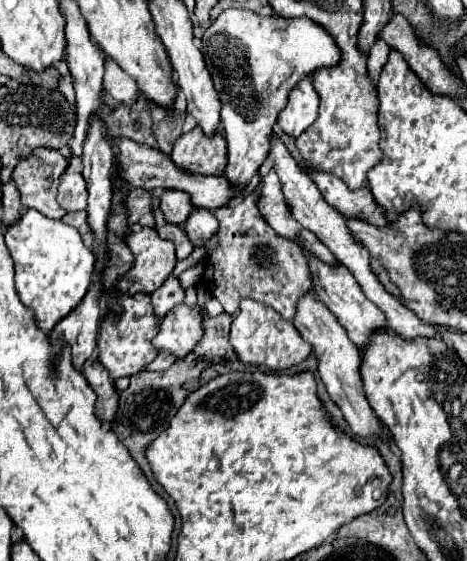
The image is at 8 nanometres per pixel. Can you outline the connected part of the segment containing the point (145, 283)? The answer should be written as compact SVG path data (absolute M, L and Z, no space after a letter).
M147 226L133 228L133 232L127 236L127 246L135 256L135 266L119 282L117 288L121 294L132 293L133 286L135 290L139 288L139 292L143 294L151 294L173 272L177 264L175 246L169 240L159 238L155 228Z

